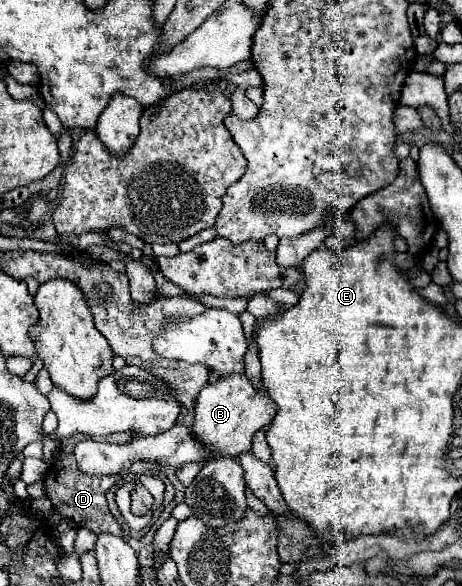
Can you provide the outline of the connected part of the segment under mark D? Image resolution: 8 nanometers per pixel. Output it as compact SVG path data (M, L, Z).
M63 441L53 463L51 463L51 469L45 477L45 491L47 491L47 497L51 499L53 507L59 507L59 511L71 519L71 523L75 523L77 527L89 527L93 533L113 533L113 535L119 535L124 538L137 553L137 559L139 559L139 565L141 567L153 568L153 537L155 537L155 531L169 518L171 517L171 511L176 505L179 505L183 499L185 499L185 487L183 483L175 477L175 467L163 467L163 473L169 477L169 481L175 485L175 497L168 508L165 508L161 513L161 516L151 526L147 535L140 539L134 539L128 536L124 531L121 531L119 523L111 517L109 513L109 507L107 507L107 499L105 499L105 491L111 489L115 485L115 481L119 479L119 475L107 475L107 477L93 477L93 475L87 475L83 471L79 471L77 463L75 463L75 457L73 457L73 445L69 441Z

